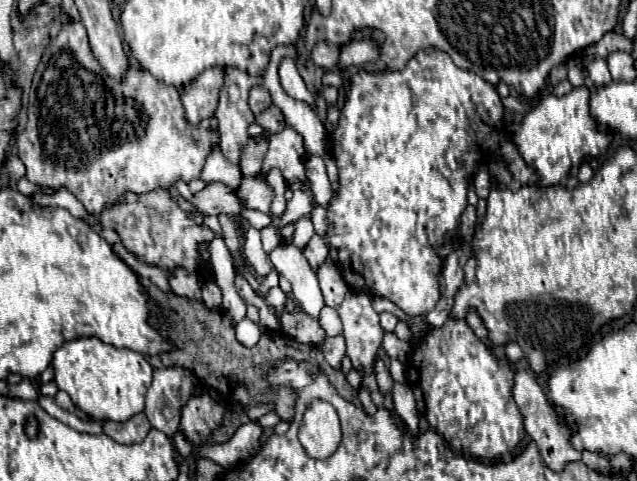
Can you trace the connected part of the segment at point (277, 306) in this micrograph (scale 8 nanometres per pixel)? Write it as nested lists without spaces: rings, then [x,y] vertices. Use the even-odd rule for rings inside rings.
[[[275,286],[275,288],[271,288],[271,290],[265,294],[265,304],[267,304],[267,308],[269,308],[273,314],[279,314],[279,312],[285,310],[287,296],[285,296],[285,292],[283,292],[279,286]]]

